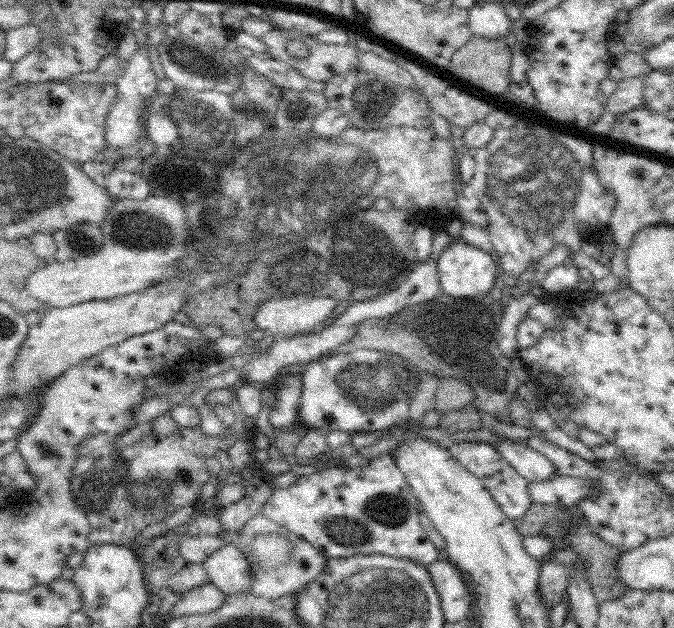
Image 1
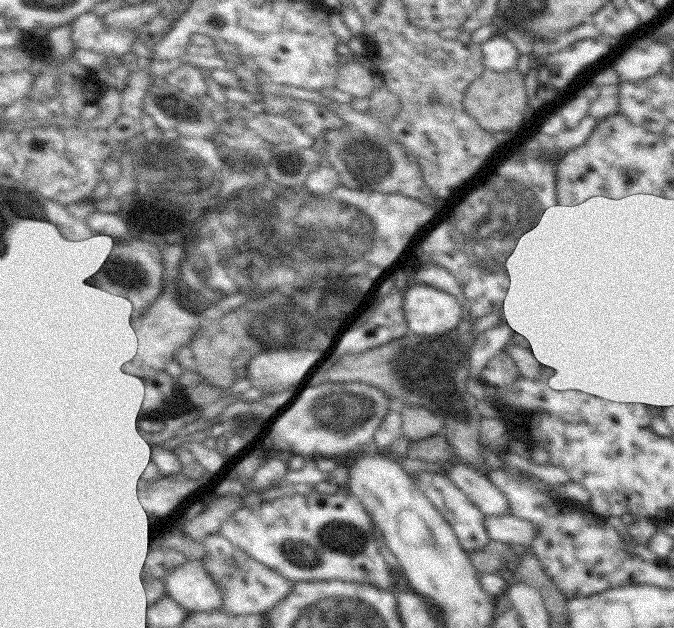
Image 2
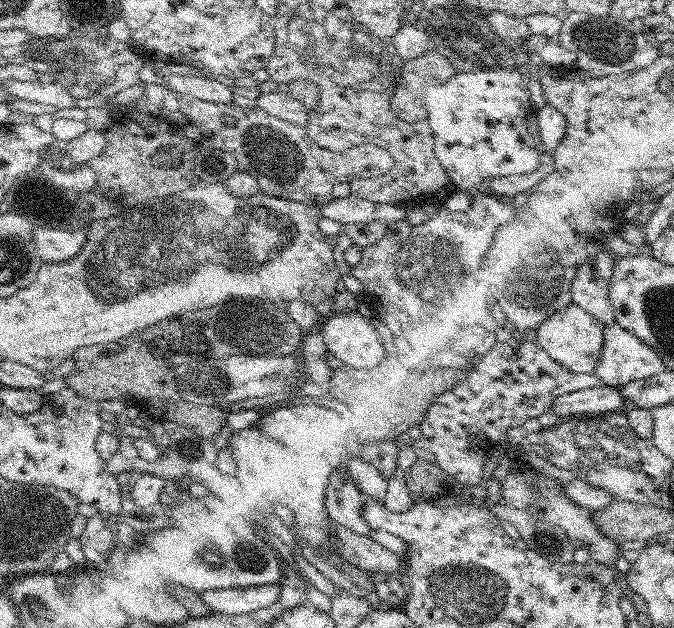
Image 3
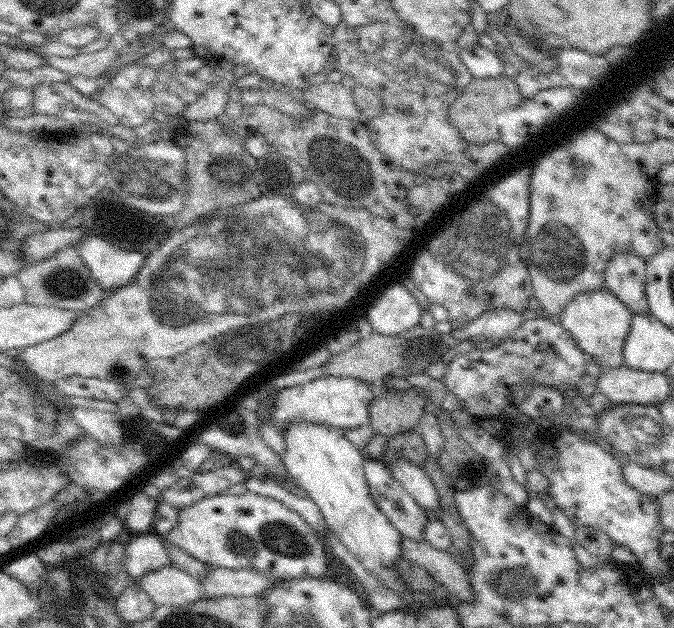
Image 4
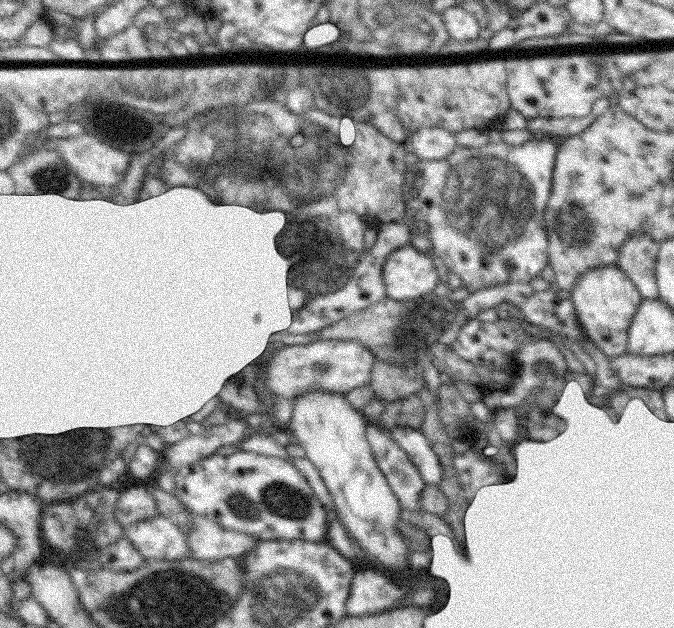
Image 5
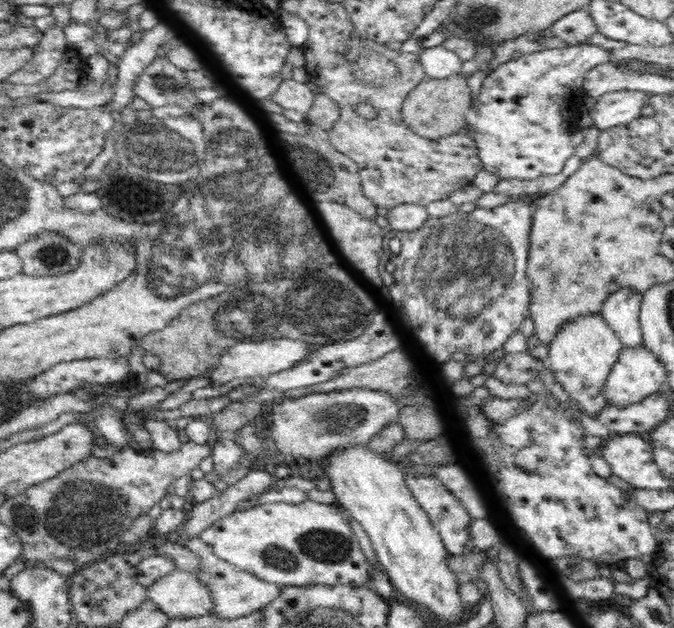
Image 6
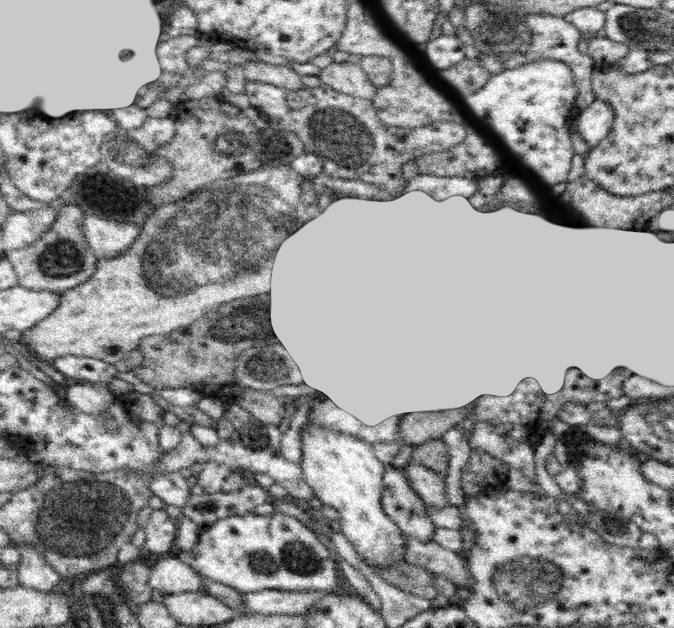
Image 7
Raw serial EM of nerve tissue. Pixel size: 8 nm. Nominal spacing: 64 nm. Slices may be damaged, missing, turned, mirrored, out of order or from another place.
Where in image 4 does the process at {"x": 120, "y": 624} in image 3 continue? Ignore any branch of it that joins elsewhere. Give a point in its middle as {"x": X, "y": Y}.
{"x": 133, "y": 605}

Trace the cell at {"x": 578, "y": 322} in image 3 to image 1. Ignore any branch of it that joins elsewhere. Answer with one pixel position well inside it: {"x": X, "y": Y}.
{"x": 656, "y": 265}

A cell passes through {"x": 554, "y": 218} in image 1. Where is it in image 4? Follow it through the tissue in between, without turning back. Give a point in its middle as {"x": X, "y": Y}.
{"x": 460, "y": 246}

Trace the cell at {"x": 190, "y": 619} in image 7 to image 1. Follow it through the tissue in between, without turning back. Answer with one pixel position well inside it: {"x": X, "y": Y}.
{"x": 228, "y": 568}

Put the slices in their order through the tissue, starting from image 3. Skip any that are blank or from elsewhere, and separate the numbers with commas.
3, 7, 4, 5, 6, 2, 1

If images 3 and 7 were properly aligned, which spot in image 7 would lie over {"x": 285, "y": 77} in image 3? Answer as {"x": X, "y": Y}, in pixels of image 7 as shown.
{"x": 357, "y": 53}

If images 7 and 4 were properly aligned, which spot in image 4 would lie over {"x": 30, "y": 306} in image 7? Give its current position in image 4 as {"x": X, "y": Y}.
{"x": 39, "y": 326}

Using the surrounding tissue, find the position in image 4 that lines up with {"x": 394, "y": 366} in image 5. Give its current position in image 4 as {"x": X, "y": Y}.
{"x": 385, "y": 403}

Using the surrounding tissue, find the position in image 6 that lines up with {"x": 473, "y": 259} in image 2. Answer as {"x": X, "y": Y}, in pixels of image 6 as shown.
{"x": 431, "y": 301}

